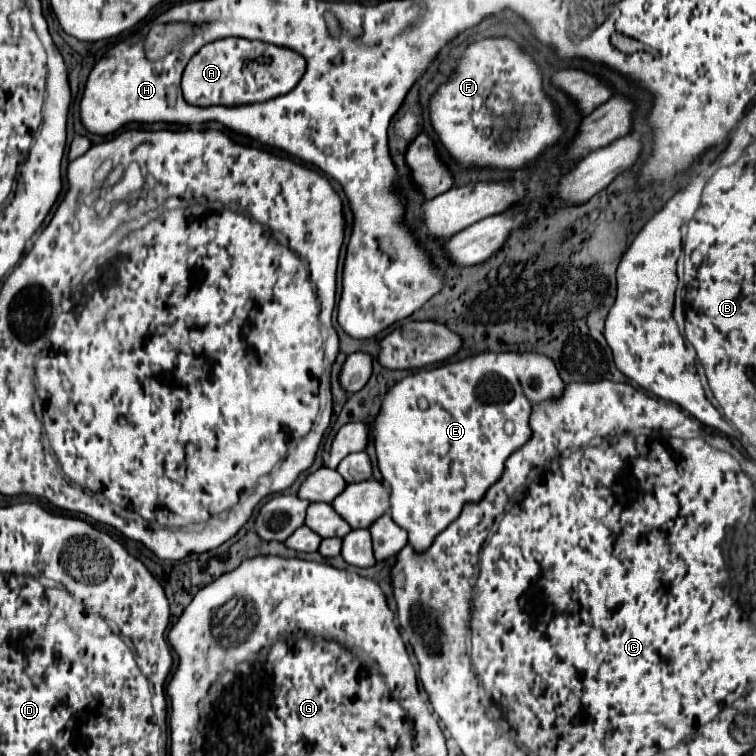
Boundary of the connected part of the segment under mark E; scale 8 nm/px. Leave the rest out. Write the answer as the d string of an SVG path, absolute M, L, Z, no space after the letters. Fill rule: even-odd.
M508 351L508 353L478 353L478 355L470 355L466 359L460 359L456 363L446 363L442 367L434 367L434 369L424 369L418 373L412 373L408 377L404 377L402 381L398 381L394 387L390 387L382 399L382 407L376 415L374 421L374 447L376 447L376 459L378 459L378 469L382 473L382 479L390 485L390 515L394 519L396 525L400 525L402 529L406 529L408 533L408 543L414 547L414 551L426 551L434 539L460 515L462 507L466 503L478 503L486 491L502 477L504 473L504 463L506 459L518 451L524 443L530 441L532 429L530 429L530 415L532 415L532 407L540 401L550 401L550 399L558 399L564 391L566 383L562 381L554 361L546 355L540 353L518 353L518 351Z

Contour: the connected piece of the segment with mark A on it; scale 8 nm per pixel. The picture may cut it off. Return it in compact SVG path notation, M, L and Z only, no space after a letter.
M224 37L204 45L188 63L182 77L182 93L186 103L196 107L238 107L246 103L260 103L286 95L304 75L306 61L292 49L250 41L242 37Z

